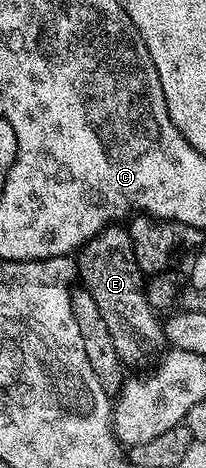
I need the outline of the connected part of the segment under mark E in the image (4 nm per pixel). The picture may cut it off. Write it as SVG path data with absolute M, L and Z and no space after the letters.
M112 223L93 235L78 250L77 277L82 288L92 293L124 366L139 365L147 360L150 362L156 355L164 352L163 326L160 318L155 318L158 317L157 311L147 298L145 275L137 267L137 255L133 255L130 228Z

